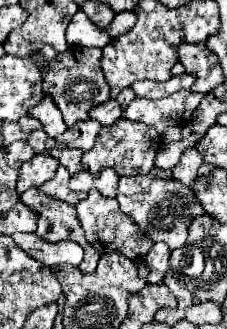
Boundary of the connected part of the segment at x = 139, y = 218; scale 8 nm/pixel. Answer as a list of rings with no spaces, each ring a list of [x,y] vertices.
[[[151,174],[119,178],[117,202],[119,202],[121,210],[127,216],[131,216],[131,220],[139,226],[139,230],[143,232],[145,238],[149,238],[153,244],[165,242],[171,250],[181,248],[185,244],[189,224],[197,216],[205,214],[195,192],[189,186],[181,184],[179,180],[159,180]]]

